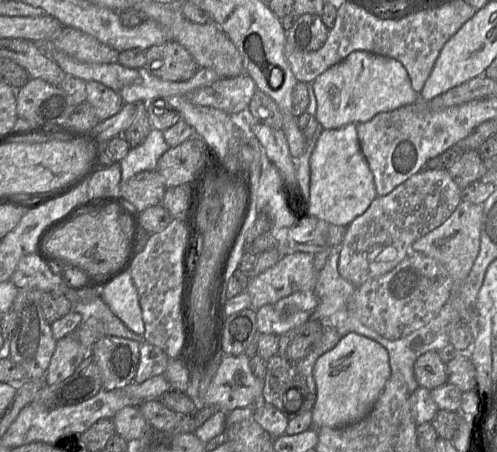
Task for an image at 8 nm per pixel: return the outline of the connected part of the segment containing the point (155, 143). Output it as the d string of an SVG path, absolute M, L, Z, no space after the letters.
M152 128L142 144L130 148L120 162L121 182L142 171L156 170L158 160L169 149L163 131Z

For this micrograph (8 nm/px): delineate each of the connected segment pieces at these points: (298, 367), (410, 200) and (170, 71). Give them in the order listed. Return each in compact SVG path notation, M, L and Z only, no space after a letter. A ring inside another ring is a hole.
M308 320L280 335L278 352L267 361L263 399L282 411L289 419L312 411L316 402L316 383L313 376L316 361L334 348L342 336L329 322Z
M422 169L391 193L378 196L369 208L355 218L347 227L339 259L339 273L354 287L359 287L371 279L391 271L410 252L411 246L420 237L443 224L457 208L462 189L453 181L447 169Z
M175 40L145 50L145 68L154 76L173 82L191 79L199 67L190 52Z

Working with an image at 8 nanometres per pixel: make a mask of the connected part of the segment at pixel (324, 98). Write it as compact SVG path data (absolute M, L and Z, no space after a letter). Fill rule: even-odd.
M367 51L351 53L319 75L312 84L317 101L316 118L324 129L329 130L365 123L379 113L412 105L420 100L420 94L412 88L402 63Z

